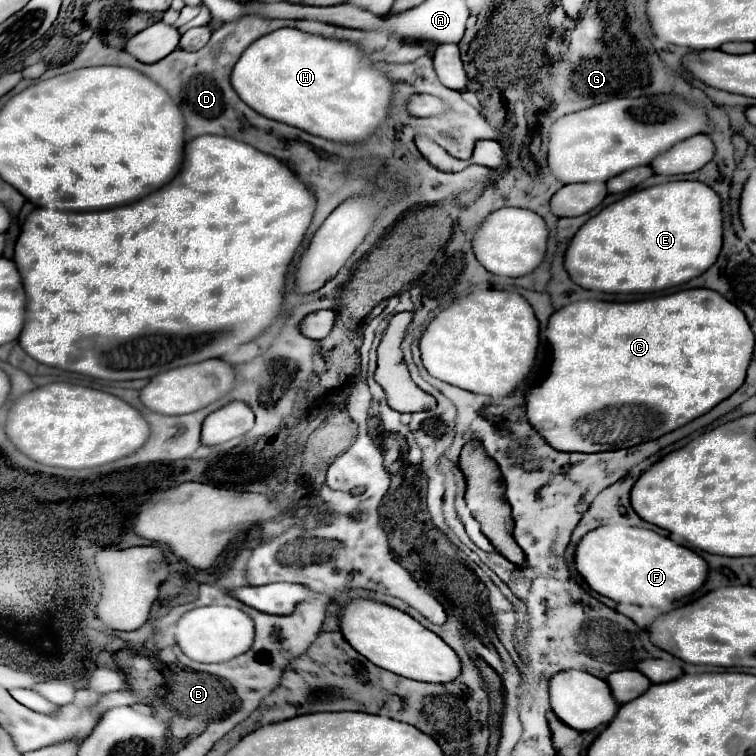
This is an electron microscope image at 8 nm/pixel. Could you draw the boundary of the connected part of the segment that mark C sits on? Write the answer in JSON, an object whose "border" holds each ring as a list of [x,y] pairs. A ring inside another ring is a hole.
{"border":[[[692,288],[692,290],[678,290],[672,294],[662,294],[654,298],[642,298],[636,302],[604,302],[604,300],[580,300],[574,304],[568,304],[560,310],[556,310],[546,328],[546,340],[552,348],[552,364],[548,370],[548,376],[542,384],[532,386],[526,392],[526,416],[528,422],[536,428],[536,432],[554,448],[562,452],[604,452],[604,450],[620,450],[630,448],[648,440],[656,440],[694,418],[710,412],[718,402],[726,400],[740,384],[744,382],[748,360],[752,358],[752,346],[754,336],[752,330],[746,324],[744,312],[736,308],[732,302],[728,302],[722,294],[708,290],[708,288]]]}

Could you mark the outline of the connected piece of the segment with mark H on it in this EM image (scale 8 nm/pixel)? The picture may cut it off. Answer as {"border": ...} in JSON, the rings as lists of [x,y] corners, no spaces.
{"border":[[[280,28],[254,40],[232,68],[230,80],[236,94],[262,116],[296,126],[320,138],[348,144],[362,142],[374,134],[382,118],[388,116],[392,100],[392,82],[362,56],[358,46],[342,40],[312,36],[296,28]]]}

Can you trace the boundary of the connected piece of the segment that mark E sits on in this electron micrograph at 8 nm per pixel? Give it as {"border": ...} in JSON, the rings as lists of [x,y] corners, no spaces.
{"border":[[[664,182],[634,190],[584,222],[566,248],[564,268],[570,280],[586,290],[608,294],[652,294],[686,284],[688,280],[706,272],[716,262],[720,248],[722,210],[718,194],[702,182]]]}

